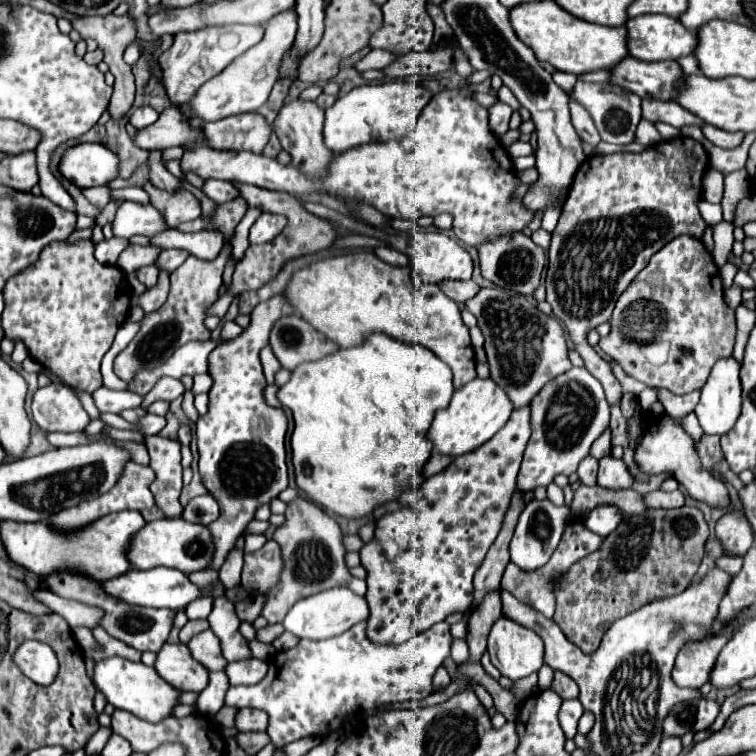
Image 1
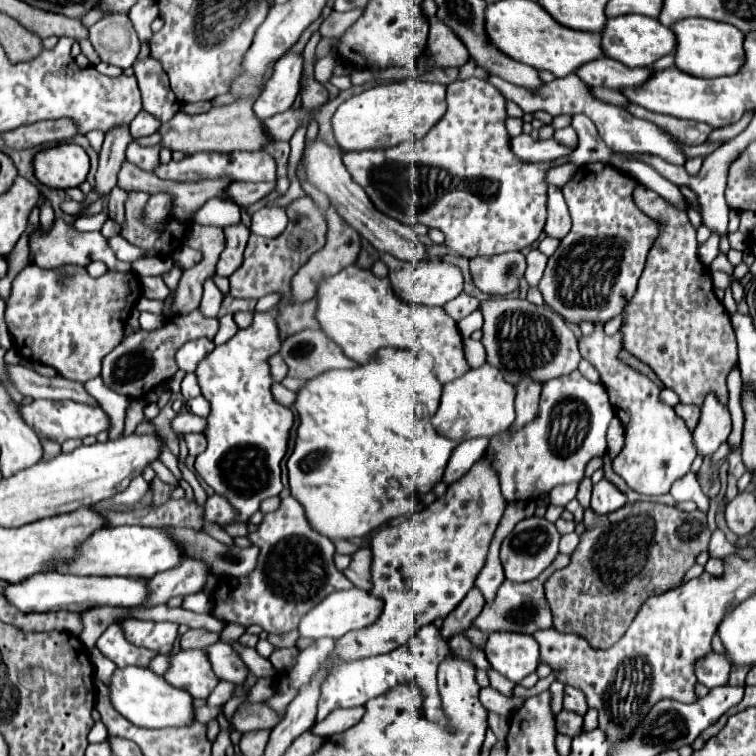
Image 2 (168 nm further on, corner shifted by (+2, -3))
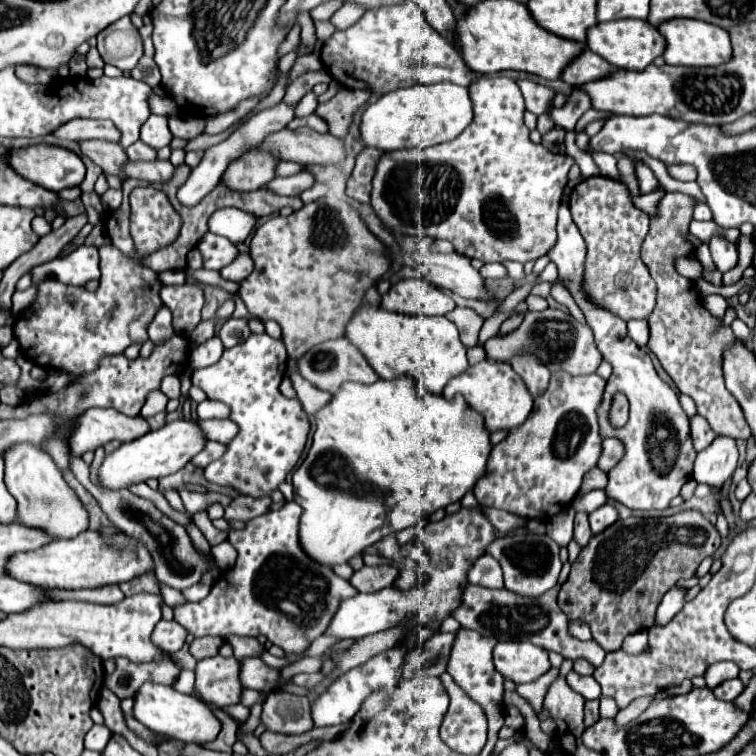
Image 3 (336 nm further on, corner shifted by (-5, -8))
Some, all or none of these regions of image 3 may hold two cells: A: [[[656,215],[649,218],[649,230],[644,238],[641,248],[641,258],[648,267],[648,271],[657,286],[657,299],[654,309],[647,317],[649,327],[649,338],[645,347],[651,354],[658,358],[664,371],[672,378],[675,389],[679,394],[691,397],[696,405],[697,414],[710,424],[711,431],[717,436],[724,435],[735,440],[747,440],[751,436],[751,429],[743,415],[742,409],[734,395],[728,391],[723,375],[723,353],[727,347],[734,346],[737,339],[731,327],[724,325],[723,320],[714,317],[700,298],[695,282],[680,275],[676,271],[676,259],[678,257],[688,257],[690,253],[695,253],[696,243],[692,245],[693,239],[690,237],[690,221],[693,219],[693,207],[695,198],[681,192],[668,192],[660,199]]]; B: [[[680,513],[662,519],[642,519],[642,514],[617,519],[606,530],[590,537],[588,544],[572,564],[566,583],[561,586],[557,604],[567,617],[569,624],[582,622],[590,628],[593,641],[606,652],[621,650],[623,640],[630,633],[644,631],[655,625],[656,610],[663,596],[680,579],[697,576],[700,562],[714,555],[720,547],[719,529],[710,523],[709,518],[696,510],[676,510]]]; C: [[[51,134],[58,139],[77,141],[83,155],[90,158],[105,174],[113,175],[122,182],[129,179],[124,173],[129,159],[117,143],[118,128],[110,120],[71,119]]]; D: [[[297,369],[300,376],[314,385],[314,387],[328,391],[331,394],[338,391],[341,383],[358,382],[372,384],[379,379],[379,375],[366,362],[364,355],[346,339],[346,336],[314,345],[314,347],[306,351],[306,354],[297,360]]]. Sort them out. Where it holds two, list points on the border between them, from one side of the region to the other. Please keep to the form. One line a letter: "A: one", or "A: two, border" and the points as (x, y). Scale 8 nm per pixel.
A: one
B: one
C: two, border (116, 142), (88, 139), (83, 140), (79, 144)
D: one

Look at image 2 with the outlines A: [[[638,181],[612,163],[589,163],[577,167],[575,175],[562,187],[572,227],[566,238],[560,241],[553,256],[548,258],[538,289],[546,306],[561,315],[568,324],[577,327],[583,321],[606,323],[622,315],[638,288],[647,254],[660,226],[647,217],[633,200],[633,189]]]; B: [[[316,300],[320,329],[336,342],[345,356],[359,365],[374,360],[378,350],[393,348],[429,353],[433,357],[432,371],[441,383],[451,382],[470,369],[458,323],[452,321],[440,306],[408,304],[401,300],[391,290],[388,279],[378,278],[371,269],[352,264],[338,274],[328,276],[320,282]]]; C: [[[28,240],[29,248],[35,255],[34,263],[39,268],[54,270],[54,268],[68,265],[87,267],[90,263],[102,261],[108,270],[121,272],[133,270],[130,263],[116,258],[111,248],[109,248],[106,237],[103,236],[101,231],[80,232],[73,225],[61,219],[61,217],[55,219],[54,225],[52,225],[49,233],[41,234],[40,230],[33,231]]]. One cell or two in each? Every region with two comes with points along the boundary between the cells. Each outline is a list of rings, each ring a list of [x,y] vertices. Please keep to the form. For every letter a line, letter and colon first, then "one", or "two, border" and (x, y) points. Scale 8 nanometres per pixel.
A: one
B: one
C: one

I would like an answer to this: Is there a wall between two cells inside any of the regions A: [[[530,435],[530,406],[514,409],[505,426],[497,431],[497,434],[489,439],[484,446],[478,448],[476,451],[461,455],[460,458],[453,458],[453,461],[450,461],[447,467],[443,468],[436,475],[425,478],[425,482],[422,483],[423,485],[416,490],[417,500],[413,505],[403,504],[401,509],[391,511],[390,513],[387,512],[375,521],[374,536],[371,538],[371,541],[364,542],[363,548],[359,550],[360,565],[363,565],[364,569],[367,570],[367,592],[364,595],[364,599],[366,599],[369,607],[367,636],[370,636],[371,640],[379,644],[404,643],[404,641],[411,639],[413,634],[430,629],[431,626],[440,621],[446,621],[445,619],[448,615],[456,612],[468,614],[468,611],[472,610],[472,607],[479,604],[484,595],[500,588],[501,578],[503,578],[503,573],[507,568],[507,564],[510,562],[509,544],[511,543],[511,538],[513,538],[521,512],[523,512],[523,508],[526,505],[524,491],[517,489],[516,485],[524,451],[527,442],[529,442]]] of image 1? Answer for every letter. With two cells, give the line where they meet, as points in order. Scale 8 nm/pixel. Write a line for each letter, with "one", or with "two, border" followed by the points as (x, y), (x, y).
A: two, border (515, 487), (504, 512), (500, 528), (473, 575), (472, 606)

